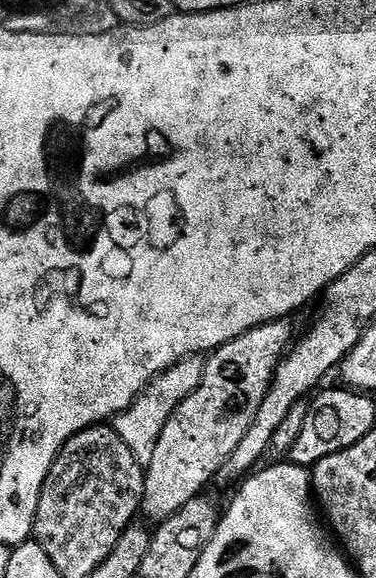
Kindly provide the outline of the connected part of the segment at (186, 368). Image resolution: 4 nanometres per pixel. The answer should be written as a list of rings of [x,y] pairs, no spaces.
[[[194,357],[179,361],[174,367],[167,368],[162,375],[157,375],[145,386],[145,390],[137,396],[137,400],[131,406],[116,416],[117,435],[143,465],[148,465],[151,456],[155,454],[155,445],[159,445],[159,433],[163,433],[163,425],[167,425],[171,413],[175,413],[177,406],[187,397],[191,397],[195,389],[199,389],[205,376],[205,364],[204,358]]]

